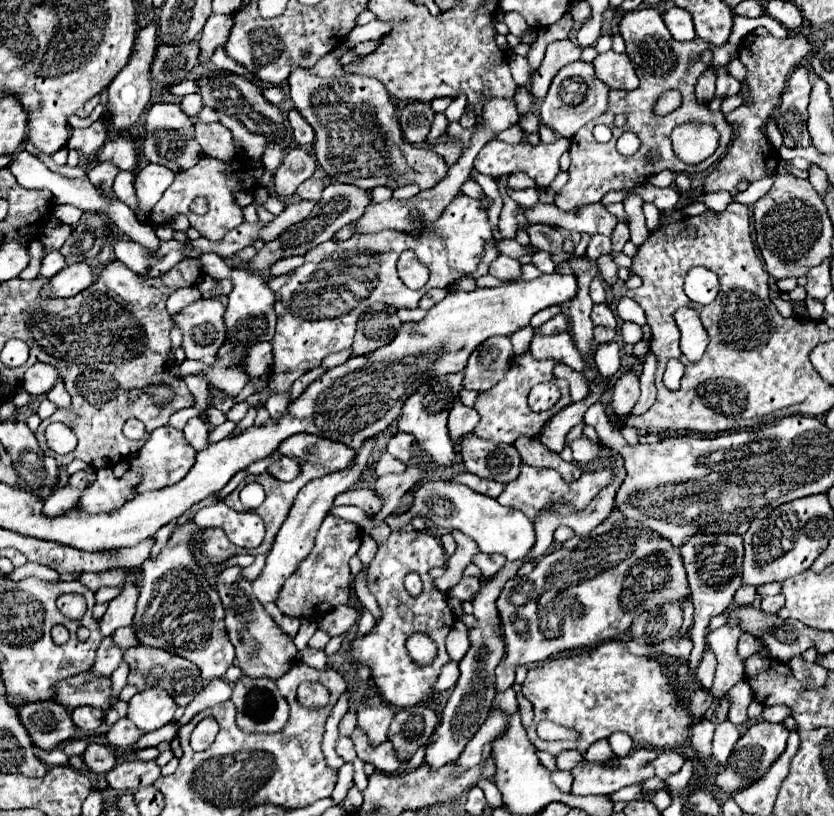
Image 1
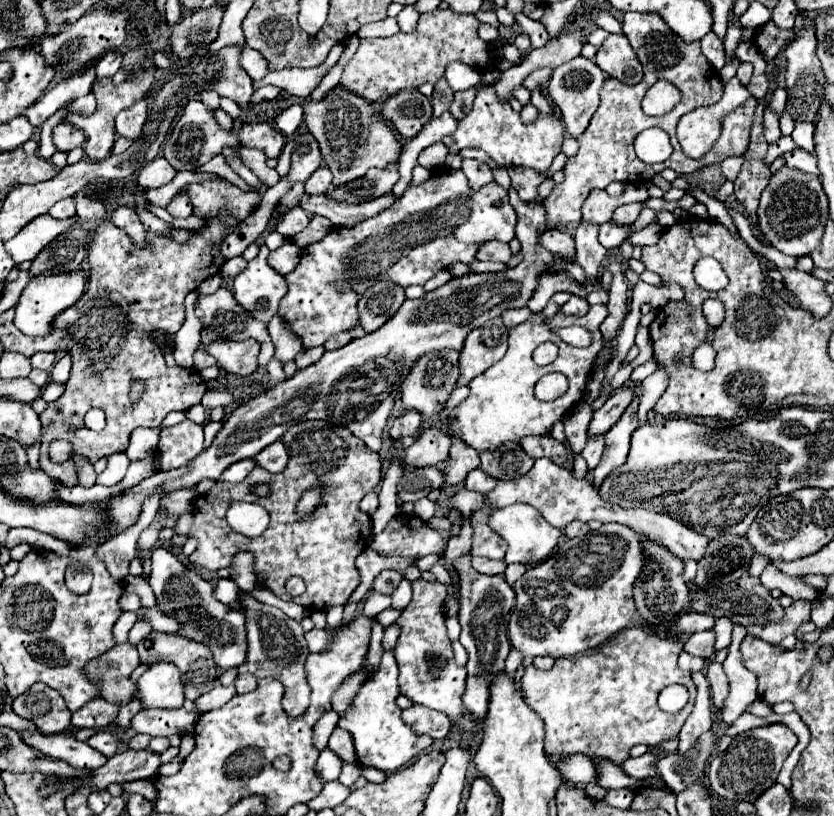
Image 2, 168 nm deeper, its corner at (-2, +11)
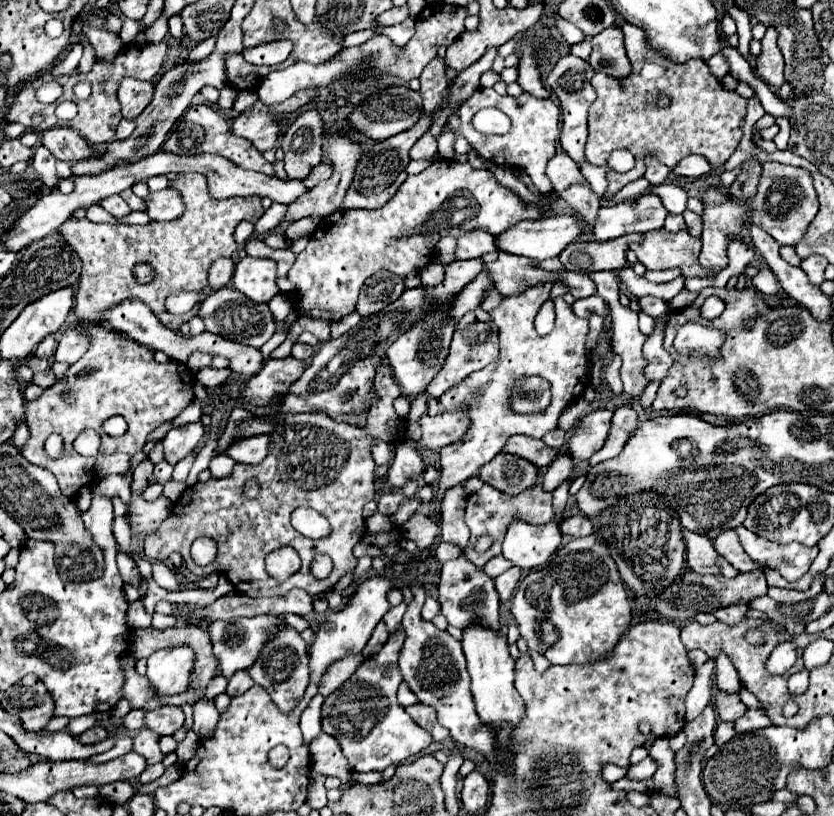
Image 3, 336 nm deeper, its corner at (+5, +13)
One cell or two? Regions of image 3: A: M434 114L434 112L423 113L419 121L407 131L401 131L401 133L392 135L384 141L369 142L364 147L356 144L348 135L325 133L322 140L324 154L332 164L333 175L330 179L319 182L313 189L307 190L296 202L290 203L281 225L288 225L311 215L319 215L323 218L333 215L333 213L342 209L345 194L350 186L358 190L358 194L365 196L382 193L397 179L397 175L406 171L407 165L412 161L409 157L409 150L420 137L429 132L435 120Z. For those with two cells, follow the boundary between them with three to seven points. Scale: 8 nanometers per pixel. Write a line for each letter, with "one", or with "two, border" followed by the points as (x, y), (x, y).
A: two, border (364, 147), (353, 173), (352, 185)

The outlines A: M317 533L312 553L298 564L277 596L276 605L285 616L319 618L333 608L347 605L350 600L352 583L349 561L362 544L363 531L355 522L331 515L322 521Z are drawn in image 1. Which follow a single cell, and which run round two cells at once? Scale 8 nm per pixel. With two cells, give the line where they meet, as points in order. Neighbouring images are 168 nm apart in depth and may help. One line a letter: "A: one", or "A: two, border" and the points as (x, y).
A: one

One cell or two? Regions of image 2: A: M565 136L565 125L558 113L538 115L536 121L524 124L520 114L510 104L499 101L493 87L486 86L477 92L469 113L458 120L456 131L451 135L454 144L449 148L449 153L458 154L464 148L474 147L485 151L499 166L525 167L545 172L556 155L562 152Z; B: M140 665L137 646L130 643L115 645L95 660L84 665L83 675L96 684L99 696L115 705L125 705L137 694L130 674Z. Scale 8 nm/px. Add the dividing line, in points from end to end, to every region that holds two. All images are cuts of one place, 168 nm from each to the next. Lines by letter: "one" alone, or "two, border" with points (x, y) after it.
A: one
B: one

